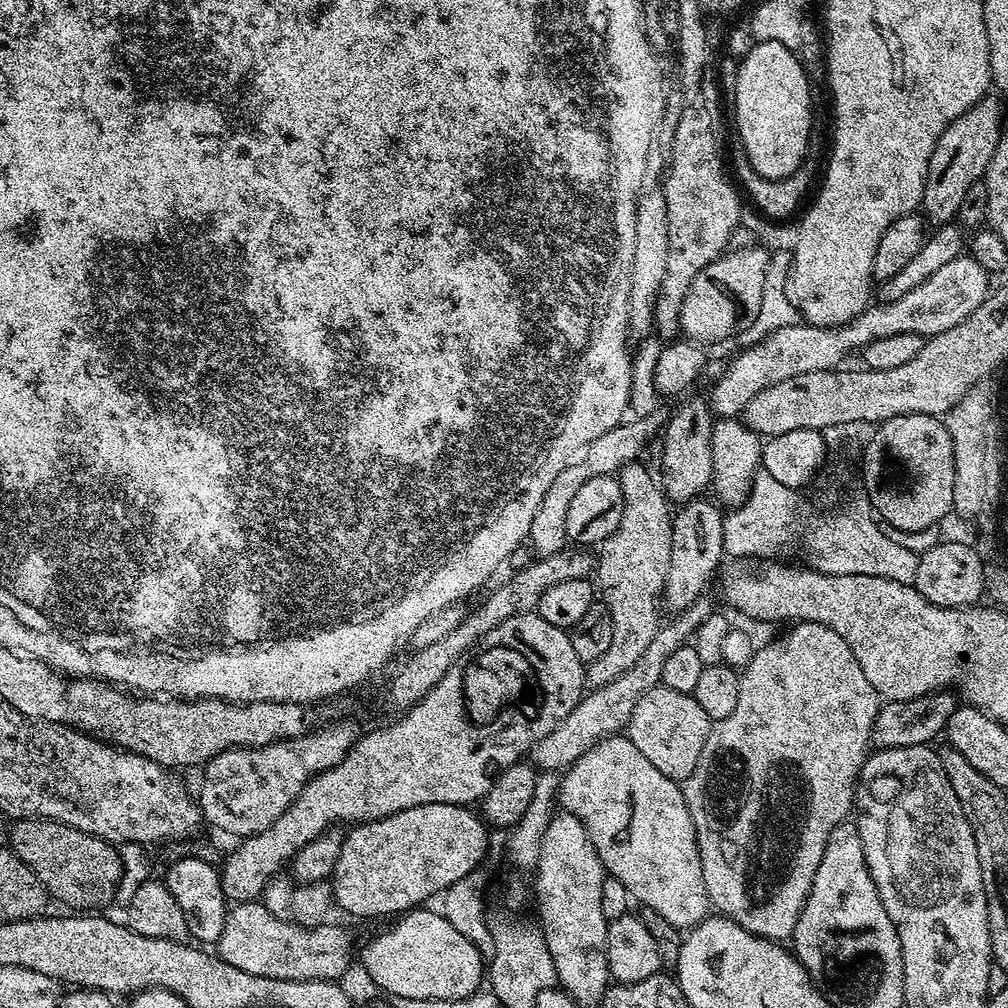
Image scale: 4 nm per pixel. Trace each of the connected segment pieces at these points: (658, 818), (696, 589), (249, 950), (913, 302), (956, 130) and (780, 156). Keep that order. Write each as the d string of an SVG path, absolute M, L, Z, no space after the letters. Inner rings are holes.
M627 735L607 736L598 742L582 758L572 763L563 773L558 793L558 804L583 822L592 845L600 855L600 861L607 875L618 878L626 886L629 897L637 905L656 910L666 922L679 930L691 930L707 920L710 915L710 901L706 882L702 878L702 862L696 841L694 822L684 801L683 787L677 781L666 778L630 742Z
M697 498L687 501L681 512L672 517L672 545L670 546L670 574L666 574L662 604L669 613L686 610L694 601L701 599L708 588L720 559L725 559L722 530L725 513L719 503L711 499Z
M260 900L239 901L229 909L222 938L216 946L224 946L222 952L228 952L226 962L232 965L232 960L236 960L238 969L258 977L268 977L272 964L280 964L276 980L339 981L352 964L352 936L336 922L307 928L272 914ZM272 956L280 956L280 960L272 960Z
M970 254L959 256L953 262L948 262L932 274L930 278L916 286L911 292L904 294L896 300L883 301L884 304L872 304L850 323L842 327L822 328L809 324L797 324L784 327L766 336L757 344L745 347L727 368L711 394L708 394L709 408L715 419L735 419L749 402L750 398L756 396L762 390L776 385L778 382L786 381L788 378L797 377L800 374L814 373L816 370L835 369L848 353L863 349L871 341L886 338L893 334L914 333L925 338L945 333L951 327L956 326L970 316L985 301L991 291L990 274L982 266L978 265L976 259Z
M989 94L979 100L974 107L953 120L938 138L934 154L930 158L922 201L922 216L929 225L943 226L953 223L959 217L966 190L983 181L984 171L988 168L990 158L994 158L994 150L1002 135L1000 104L994 96Z
M756 42L739 61L736 69L736 128L740 131L739 143L748 155L754 170L766 179L785 179L801 168L807 154L808 139L811 136L812 92L808 89L808 76L800 65L801 57L786 50L778 42Z

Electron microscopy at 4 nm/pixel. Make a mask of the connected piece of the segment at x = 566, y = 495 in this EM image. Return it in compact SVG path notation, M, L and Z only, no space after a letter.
M667 411L648 412L645 416L638 417L637 420L630 421L629 419L616 428L606 430L606 434L594 438L594 442L590 442L588 447L566 466L566 470L562 470L562 474L558 474L558 478L550 482L550 490L546 490L546 498L542 498L542 506L538 506L538 514L534 514L534 522L530 524L528 531L527 543L537 557L558 554L558 550L562 550L569 543L566 534L566 510L574 494L578 494L579 488L586 486L590 478L619 473L624 465L635 461L644 443L654 439L655 436L657 439L663 433L668 418Z

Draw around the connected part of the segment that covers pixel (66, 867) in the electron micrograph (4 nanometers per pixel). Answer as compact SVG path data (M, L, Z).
M25 818L11 825L10 850L38 874L53 901L61 900L72 910L96 910L99 904L112 904L116 898L123 862L117 845L91 836L56 820Z

